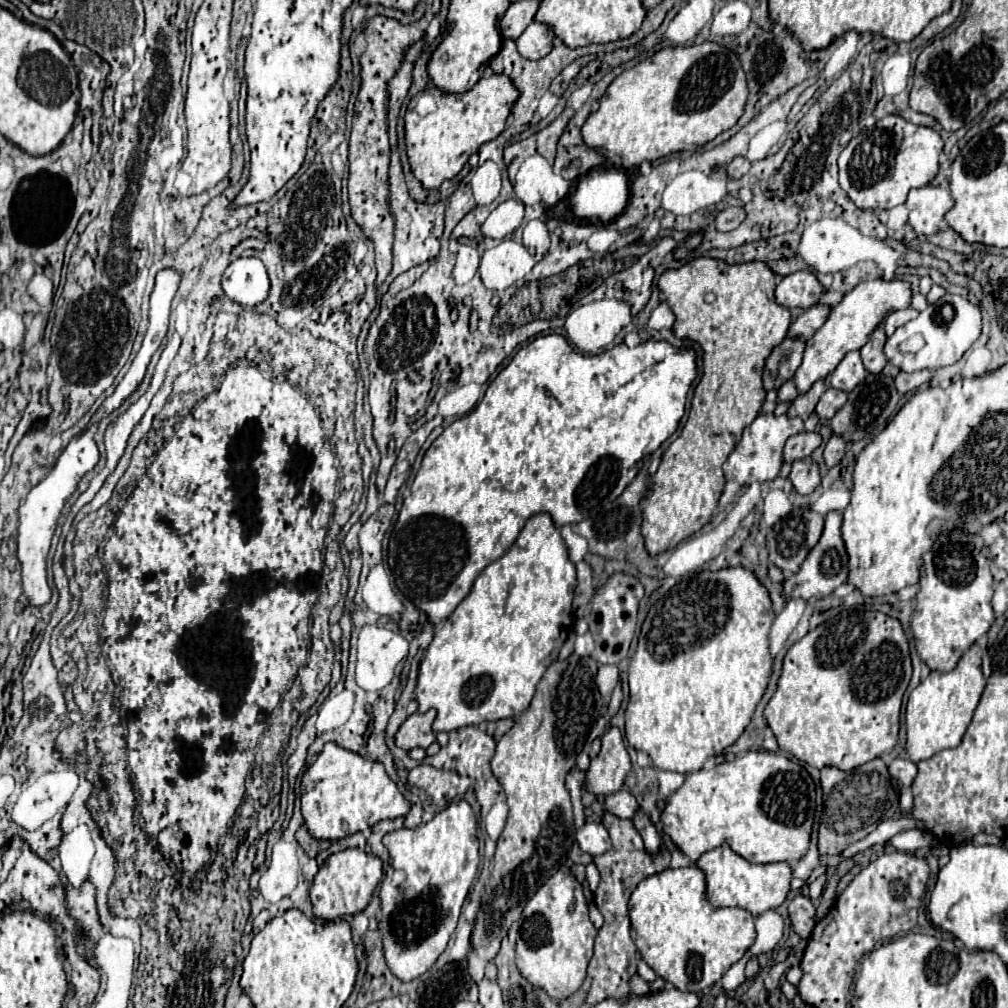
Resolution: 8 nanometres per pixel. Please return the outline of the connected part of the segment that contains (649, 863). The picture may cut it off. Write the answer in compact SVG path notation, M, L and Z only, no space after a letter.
M604 813L602 819L604 827L608 829L610 837L612 837L612 849L594 857L594 865L600 871L600 885L596 889L594 901L600 909L600 913L604 915L604 925L598 931L596 937L596 947L594 947L594 957L588 965L588 975L592 977L592 987L588 991L586 1001L588 1003L598 1003L604 1001L608 997L624 997L630 993L628 981L630 977L636 973L636 945L630 933L630 917L628 917L628 899L632 895L632 891L636 889L636 885L646 879L648 875L660 873L664 869L670 867L670 853L662 847L656 855L646 853L644 849L644 841L640 837L640 833L636 831L634 823L630 819L620 819L612 813Z

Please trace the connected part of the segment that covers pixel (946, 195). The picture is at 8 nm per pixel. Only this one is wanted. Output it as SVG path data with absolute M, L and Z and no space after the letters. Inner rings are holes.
M920 187L912 189L906 199L906 207L910 211L908 223L914 229L914 233L922 235L934 235L938 233L938 225L946 211L950 211L954 205L954 199L948 189L940 187Z

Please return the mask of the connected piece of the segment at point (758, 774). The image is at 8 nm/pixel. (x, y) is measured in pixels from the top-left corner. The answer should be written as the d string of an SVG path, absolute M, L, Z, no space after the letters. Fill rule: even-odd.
M748 751L744 757L724 761L710 771L700 769L688 773L684 785L670 797L662 813L662 821L664 831L672 837L678 849L684 855L688 855L694 863L700 859L702 853L720 845L732 847L750 863L792 863L802 859L808 851L810 831L814 825L814 799L814 781L800 763L794 763L784 755L776 755L770 751Z

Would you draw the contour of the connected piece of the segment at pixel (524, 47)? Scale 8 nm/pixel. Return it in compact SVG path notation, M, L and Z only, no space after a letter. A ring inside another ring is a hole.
M534 21L516 39L516 47L518 47L518 53L526 59L542 59L554 47L552 39L554 39L554 31L548 25Z

